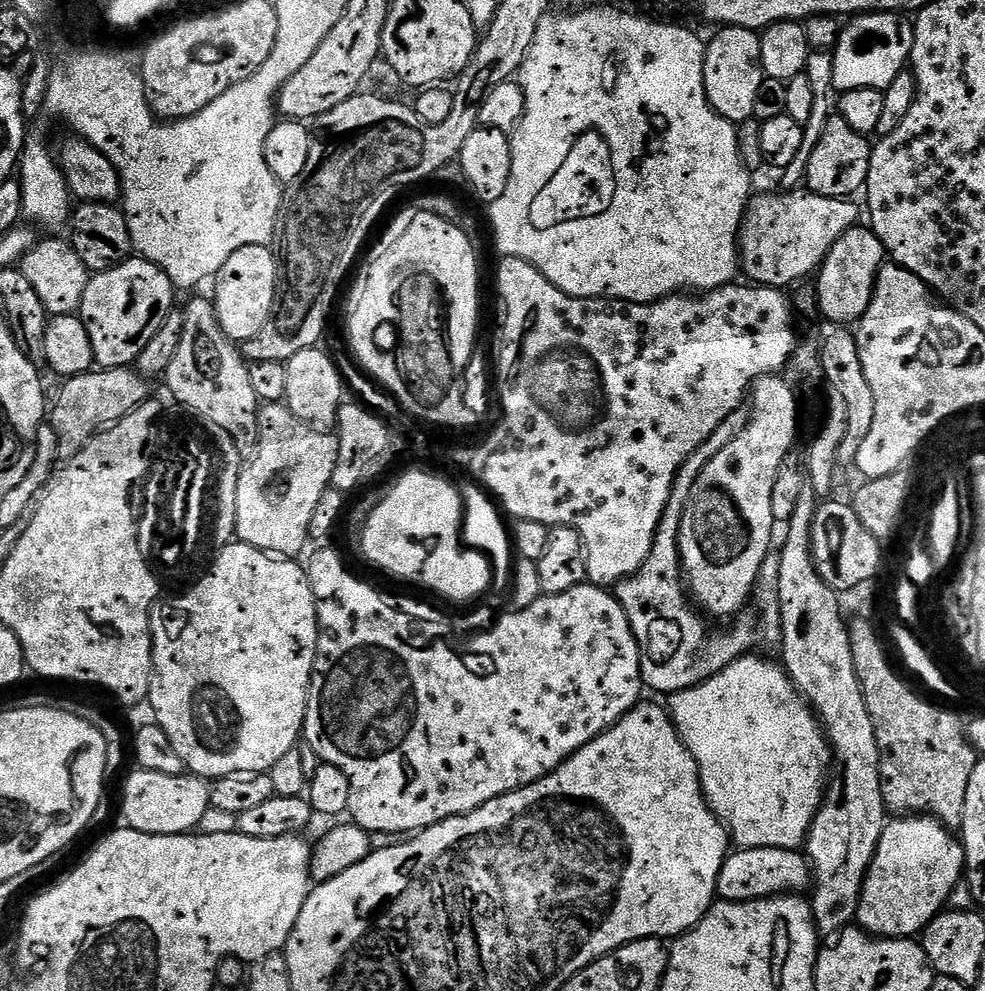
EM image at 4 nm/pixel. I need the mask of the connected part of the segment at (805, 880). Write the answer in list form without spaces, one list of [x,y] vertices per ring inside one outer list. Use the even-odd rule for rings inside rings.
[[[741,848],[724,859],[716,895],[724,902],[768,900],[772,896],[804,894],[812,882],[812,867],[803,851],[791,848]]]

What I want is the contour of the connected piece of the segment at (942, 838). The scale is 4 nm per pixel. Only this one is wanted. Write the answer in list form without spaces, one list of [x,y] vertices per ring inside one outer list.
[[[913,814],[910,816],[902,816],[899,818],[892,818],[887,821],[882,830],[882,838],[878,842],[878,850],[874,854],[874,858],[870,862],[870,870],[864,879],[862,886],[862,894],[860,895],[860,905],[856,911],[856,920],[859,927],[863,928],[865,932],[877,938],[916,938],[923,933],[924,927],[929,924],[935,916],[939,916],[941,912],[945,911],[948,899],[952,896],[952,891],[956,888],[956,883],[961,883],[962,877],[966,872],[966,865],[964,863],[964,845],[959,839],[956,840],[951,831],[945,828],[939,820],[932,819],[931,816],[923,814]]]

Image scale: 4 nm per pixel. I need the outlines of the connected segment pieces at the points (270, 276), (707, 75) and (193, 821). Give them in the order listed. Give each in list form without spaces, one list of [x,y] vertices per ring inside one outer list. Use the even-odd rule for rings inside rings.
[[[242,246],[242,250],[230,254],[230,262],[222,266],[214,280],[217,283],[214,295],[216,316],[222,330],[233,342],[254,338],[272,316],[272,303],[276,301],[278,260],[273,249],[268,246]]]
[[[724,26],[706,44],[704,54],[704,85],[710,106],[731,124],[743,125],[743,120],[754,117],[754,102],[758,99],[758,86],[766,79],[760,65],[760,36],[750,28]]]
[[[135,770],[124,784],[124,797],[120,800],[123,823],[142,834],[155,836],[182,836],[192,834],[210,812],[210,784],[203,776],[185,774],[158,774]]]

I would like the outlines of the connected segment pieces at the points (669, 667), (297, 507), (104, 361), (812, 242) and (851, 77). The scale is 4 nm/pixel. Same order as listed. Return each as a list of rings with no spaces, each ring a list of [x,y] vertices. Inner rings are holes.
[[[747,407],[736,408],[734,414],[730,414],[730,418],[726,418],[726,422],[722,422],[722,426],[718,426],[718,430],[714,430],[714,434],[710,434],[710,438],[706,438],[706,442],[702,442],[702,446],[698,446],[698,450],[684,460],[684,465],[674,478],[674,486],[646,562],[642,562],[635,576],[615,585],[616,600],[622,610],[626,610],[630,630],[638,642],[645,689],[653,688],[656,692],[671,694],[693,688],[711,676],[717,676],[723,668],[755,649],[752,647],[756,644],[756,636],[758,640],[758,624],[753,617],[751,620],[745,614],[737,615],[731,621],[733,624],[729,632],[708,632],[704,625],[705,617],[686,599],[680,570],[680,515],[684,513],[684,501],[688,499],[697,474],[706,470],[706,462],[713,460],[718,450],[726,450],[726,446],[738,438],[740,431],[748,424],[749,415]]]
[[[284,402],[264,404],[259,418],[260,435],[256,450],[241,467],[238,478],[235,539],[239,543],[254,546],[260,552],[275,554],[280,558],[296,558],[303,550],[304,543],[309,543],[310,518],[314,518],[314,510],[318,510],[319,499],[331,485],[338,458],[336,438],[329,433],[327,436],[324,433],[327,431],[307,424],[305,420],[299,420]]]
[[[133,255],[118,266],[91,277],[78,309],[80,320],[90,334],[93,361],[100,368],[126,368],[135,365],[146,342],[158,334],[162,322],[174,311],[174,289],[170,278],[156,264]]]
[[[780,190],[780,193],[772,192],[769,196],[753,195],[748,201],[748,209],[744,211],[744,222],[738,237],[743,275],[748,275],[747,279],[753,285],[788,290],[795,280],[804,280],[808,275],[811,277],[819,273],[834,242],[838,242],[838,238],[842,238],[846,230],[857,227],[859,220],[856,219],[862,216],[862,212],[852,203],[848,198],[826,198],[807,190]]]
[[[862,12],[841,27],[833,56],[833,89],[837,93],[877,88],[884,91],[905,69],[913,48],[913,21],[894,12]]]

